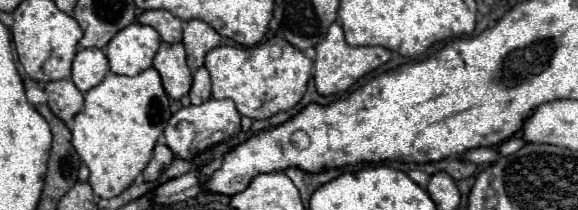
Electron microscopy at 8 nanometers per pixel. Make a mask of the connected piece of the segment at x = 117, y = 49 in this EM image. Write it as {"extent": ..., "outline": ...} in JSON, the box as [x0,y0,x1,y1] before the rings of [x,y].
{"extent":[104,24,160,76],"outline":[[[130,24],[120,30],[104,48],[110,70],[122,76],[136,76],[152,66],[160,46],[160,34],[152,26]]]}

